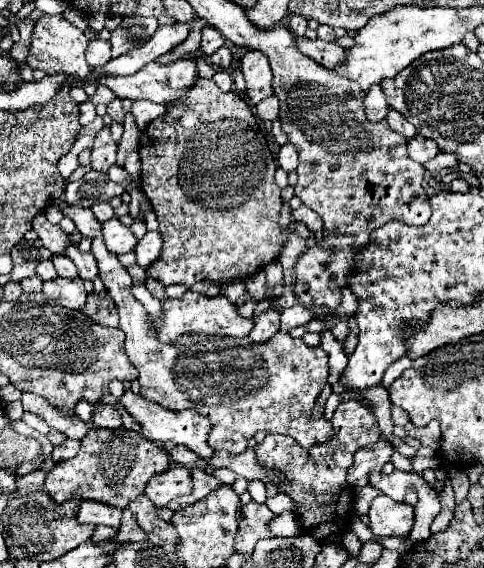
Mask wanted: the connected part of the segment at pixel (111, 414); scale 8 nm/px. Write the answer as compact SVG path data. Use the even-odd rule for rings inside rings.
M101 405L93 413L93 425L95 427L107 427L107 429L119 429L121 427L121 415L111 405Z

